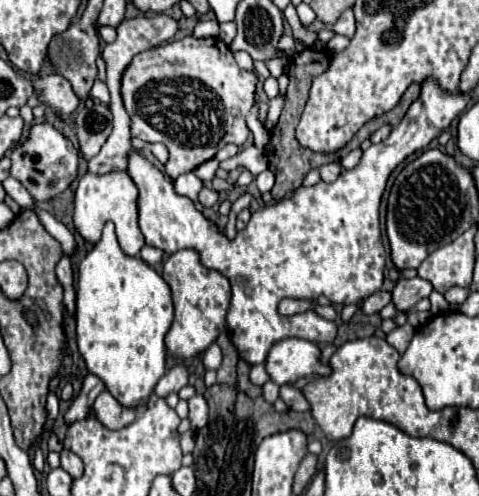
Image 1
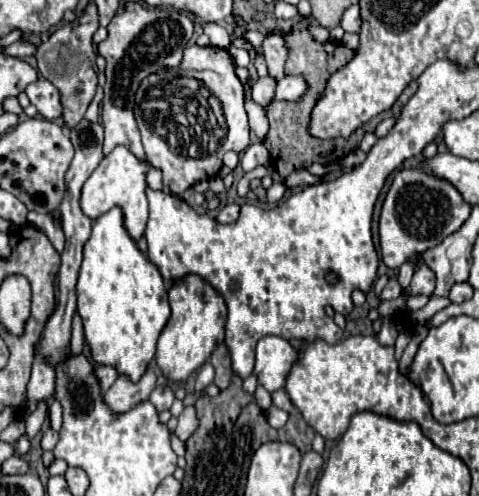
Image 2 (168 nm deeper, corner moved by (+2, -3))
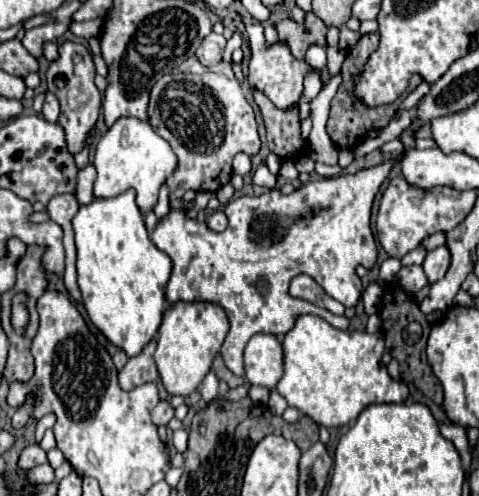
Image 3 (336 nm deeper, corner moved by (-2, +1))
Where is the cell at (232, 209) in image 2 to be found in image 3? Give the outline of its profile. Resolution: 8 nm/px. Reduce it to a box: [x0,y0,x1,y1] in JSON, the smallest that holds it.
[206,210,228,232]

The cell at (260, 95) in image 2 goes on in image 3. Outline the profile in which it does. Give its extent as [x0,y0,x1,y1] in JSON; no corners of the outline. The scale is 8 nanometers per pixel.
[246,24,308,108]

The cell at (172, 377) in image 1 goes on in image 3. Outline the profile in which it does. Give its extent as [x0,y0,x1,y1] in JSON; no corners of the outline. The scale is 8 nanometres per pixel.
[152,400,174,426]

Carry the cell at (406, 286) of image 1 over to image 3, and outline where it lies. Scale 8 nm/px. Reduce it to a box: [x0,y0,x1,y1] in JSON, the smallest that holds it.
[422,246,450,284]

